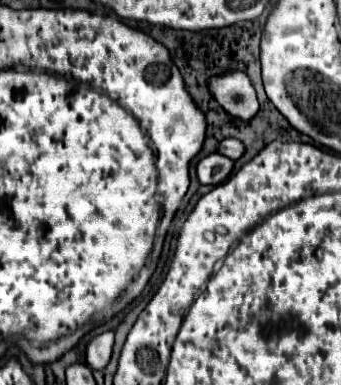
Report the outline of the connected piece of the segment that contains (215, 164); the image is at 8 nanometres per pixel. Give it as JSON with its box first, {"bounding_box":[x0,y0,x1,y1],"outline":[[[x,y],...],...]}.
{"bounding_box":[195,153,233,185],"outline":[[[213,153],[213,155],[207,155],[203,157],[197,167],[195,167],[195,173],[197,173],[197,179],[201,185],[219,185],[221,181],[225,181],[225,177],[231,173],[233,169],[233,161],[219,155],[219,153]]]}

